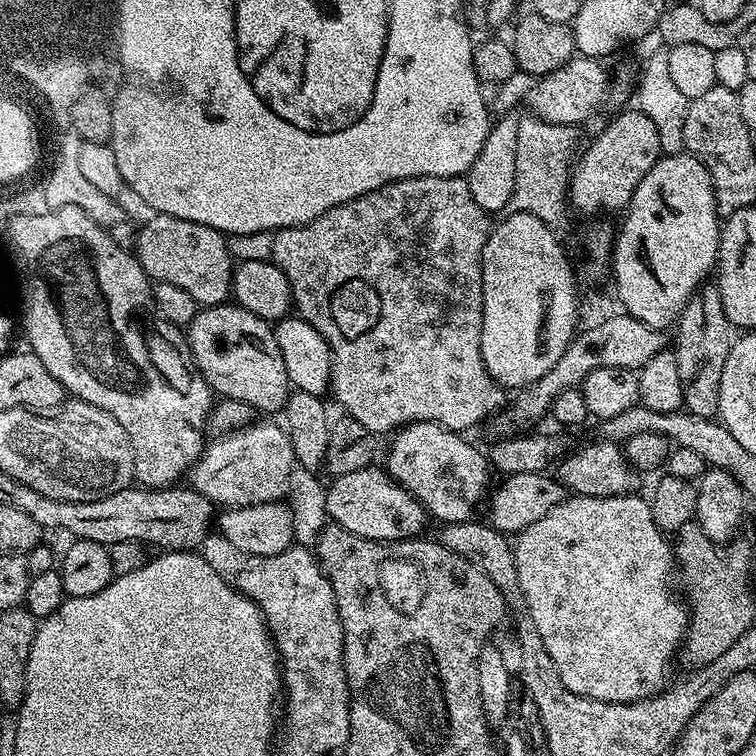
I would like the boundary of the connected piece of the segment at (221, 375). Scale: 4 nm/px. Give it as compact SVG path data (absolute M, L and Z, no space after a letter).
M235 302L213 304L197 311L186 335L196 369L204 375L213 393L238 398L257 413L279 413L285 407L290 393L286 362L282 362L282 350L278 350L276 334L269 321L250 314L250 310Z

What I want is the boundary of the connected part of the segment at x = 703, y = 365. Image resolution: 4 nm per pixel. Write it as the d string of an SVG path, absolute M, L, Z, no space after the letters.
M705 282L697 288L676 321L675 332L674 351L678 375L682 377L684 408L698 416L715 417L720 410L722 369L734 343L734 329L726 318L726 310L722 310L722 294L715 283Z

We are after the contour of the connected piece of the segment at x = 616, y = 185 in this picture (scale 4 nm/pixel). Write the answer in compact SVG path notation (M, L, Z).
M632 106L629 112L618 113L582 152L570 172L568 196L571 207L573 204L588 216L595 212L619 213L627 209L634 198L634 190L638 190L638 182L650 174L662 155L654 122L650 122L650 118L646 118L646 114L636 106Z

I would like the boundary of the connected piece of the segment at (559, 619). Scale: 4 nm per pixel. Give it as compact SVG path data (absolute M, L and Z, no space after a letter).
M637 494L627 496L578 496L569 495L546 518L538 518L534 526L526 526L515 537L514 553L518 572L518 581L522 586L522 591L528 599L530 617L538 626L538 631L542 634L542 639L549 650L550 657L554 660L554 665L558 668L561 680L566 684L566 688L572 690L574 694L584 695L588 699L597 699L598 702L608 703L634 703L642 699L649 699L655 696L665 687L664 679L668 676L668 667L672 664L672 659L677 659L681 651L684 638L688 635L690 624L670 622L668 610L674 612L672 608L672 597L674 597L674 548L666 541L665 533L660 531L660 527L654 522L652 505L647 499L644 500Z

